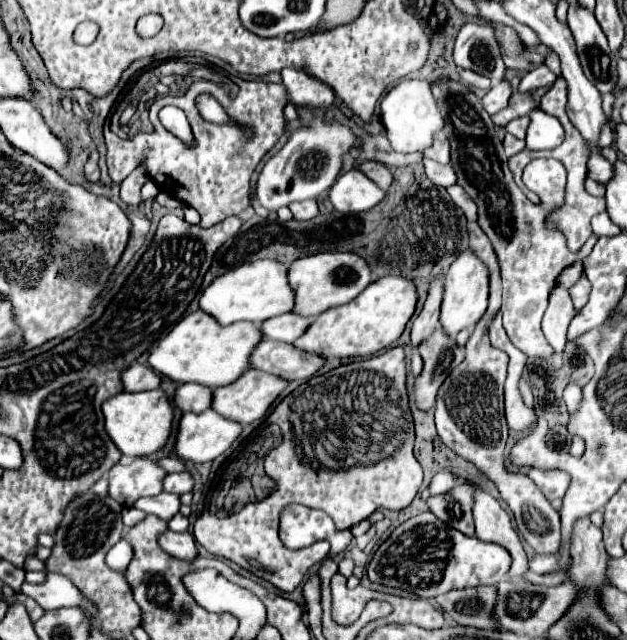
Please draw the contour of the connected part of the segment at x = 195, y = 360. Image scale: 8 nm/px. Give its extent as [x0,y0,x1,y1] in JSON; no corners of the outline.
[149,311,263,387]

